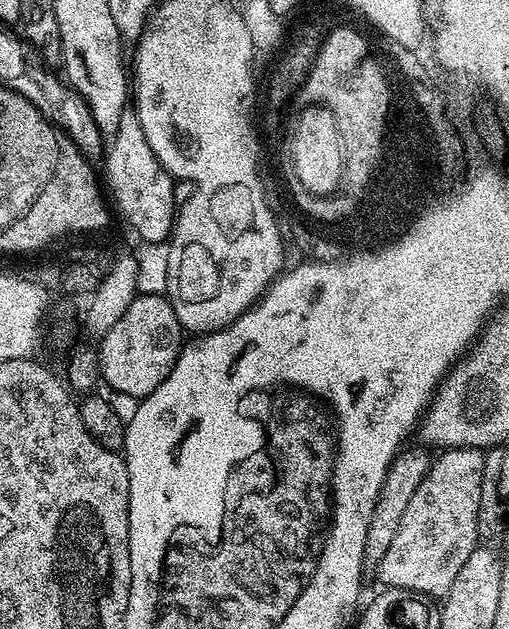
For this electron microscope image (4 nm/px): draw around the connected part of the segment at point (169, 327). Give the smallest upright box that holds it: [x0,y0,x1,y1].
[99,293,183,397]

